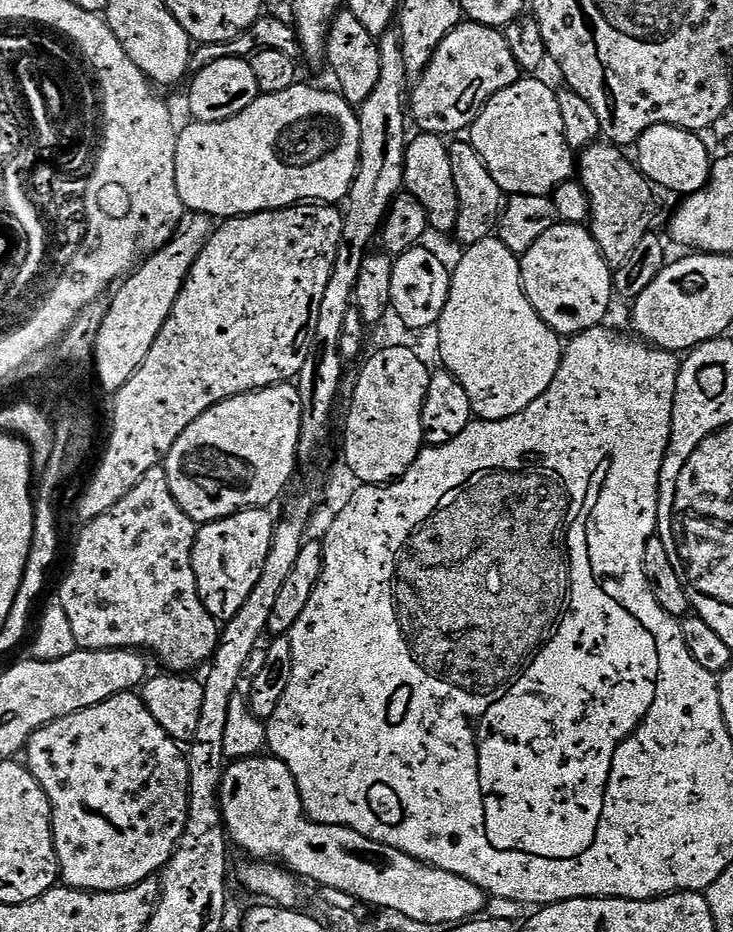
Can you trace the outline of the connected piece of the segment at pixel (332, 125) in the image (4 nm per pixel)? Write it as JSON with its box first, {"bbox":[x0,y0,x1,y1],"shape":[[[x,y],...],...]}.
{"bbox":[176,82,360,218],"shape":[[[304,82],[290,86],[290,90],[282,90],[278,94],[261,94],[257,100],[242,114],[234,114],[234,118],[226,118],[226,122],[188,122],[179,129],[176,137],[176,185],[185,209],[189,212],[201,212],[213,218],[231,218],[233,216],[253,216],[255,212],[275,212],[277,208],[290,208],[305,202],[323,202],[333,206],[339,205],[348,195],[350,186],[356,177],[360,161],[360,117],[353,105],[344,101],[339,91],[323,92],[320,88],[311,88]]]}

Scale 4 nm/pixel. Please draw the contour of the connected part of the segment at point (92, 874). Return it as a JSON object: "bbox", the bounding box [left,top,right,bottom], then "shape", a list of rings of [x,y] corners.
{"bbox":[26,691,188,892],"shape":[[[135,691],[123,692],[114,698],[106,698],[106,702],[98,702],[98,706],[90,706],[86,710],[78,710],[69,716],[58,718],[37,732],[32,733],[26,745],[26,767],[32,777],[42,786],[42,790],[52,803],[52,837],[54,850],[60,867],[59,879],[69,888],[80,892],[120,892],[124,888],[133,888],[144,880],[153,879],[168,863],[172,853],[176,851],[184,827],[188,821],[188,762],[181,745],[154,722],[154,714],[144,705],[143,699]]]}

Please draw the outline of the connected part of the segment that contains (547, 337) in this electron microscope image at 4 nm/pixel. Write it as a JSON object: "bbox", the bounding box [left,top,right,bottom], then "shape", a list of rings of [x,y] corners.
{"bbox":[434,235,562,420],"shape":[[[495,235],[463,249],[464,257],[451,269],[449,297],[434,332],[440,335],[440,360],[443,367],[466,390],[473,417],[482,420],[510,418],[534,402],[554,382],[560,369],[562,340],[534,310],[520,281],[520,261]]]}

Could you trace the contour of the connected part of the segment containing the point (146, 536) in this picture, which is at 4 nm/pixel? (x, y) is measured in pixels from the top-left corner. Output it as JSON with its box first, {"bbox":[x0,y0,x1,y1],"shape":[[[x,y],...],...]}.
{"bbox":[58,466,221,674],"shape":[[[162,466],[146,470],[142,482],[118,506],[87,521],[83,527],[68,564],[68,577],[61,582],[58,596],[66,618],[70,618],[77,649],[93,652],[135,648],[148,654],[153,652],[172,674],[188,674],[199,664],[207,665],[216,653],[221,625],[206,610],[194,578],[192,551],[198,525],[178,506],[166,470]]]}

